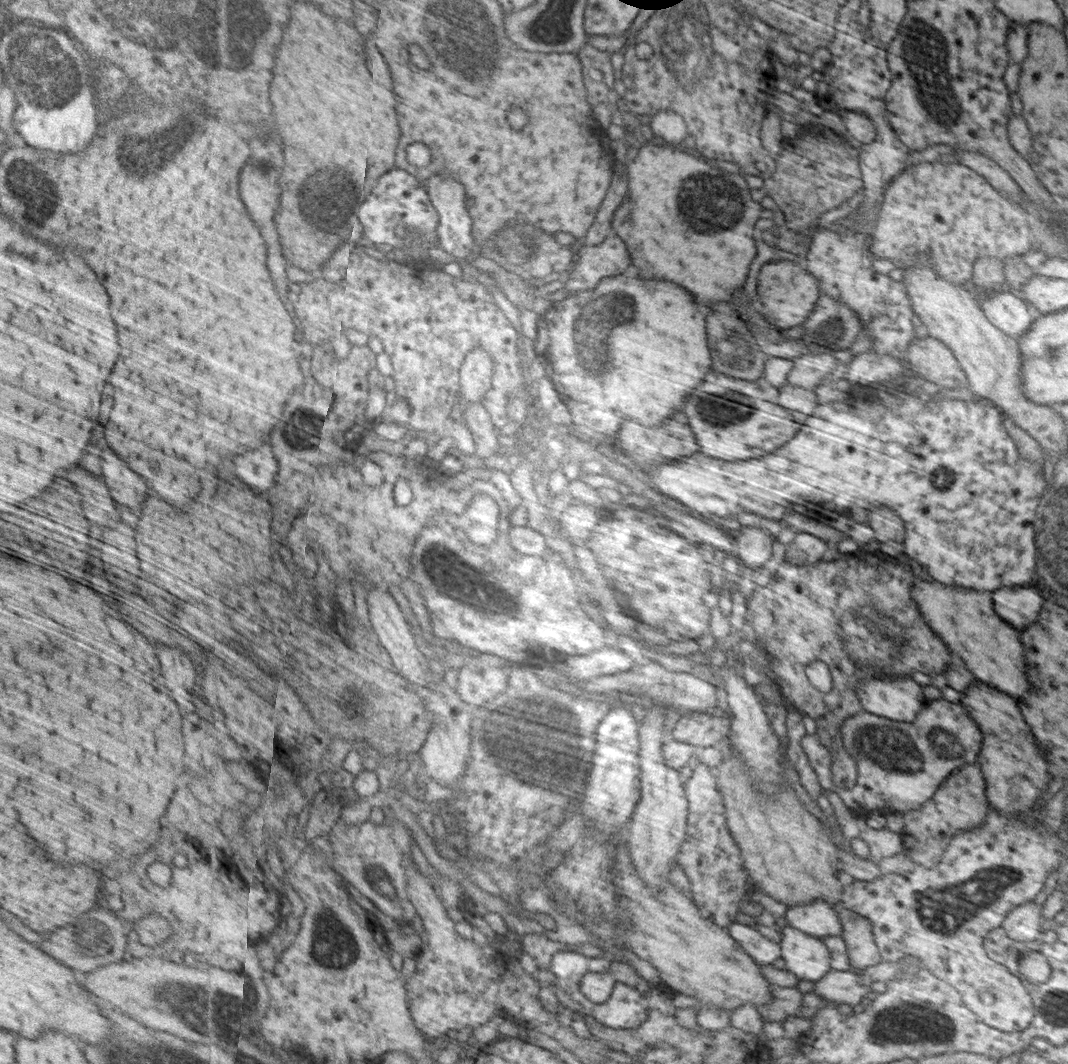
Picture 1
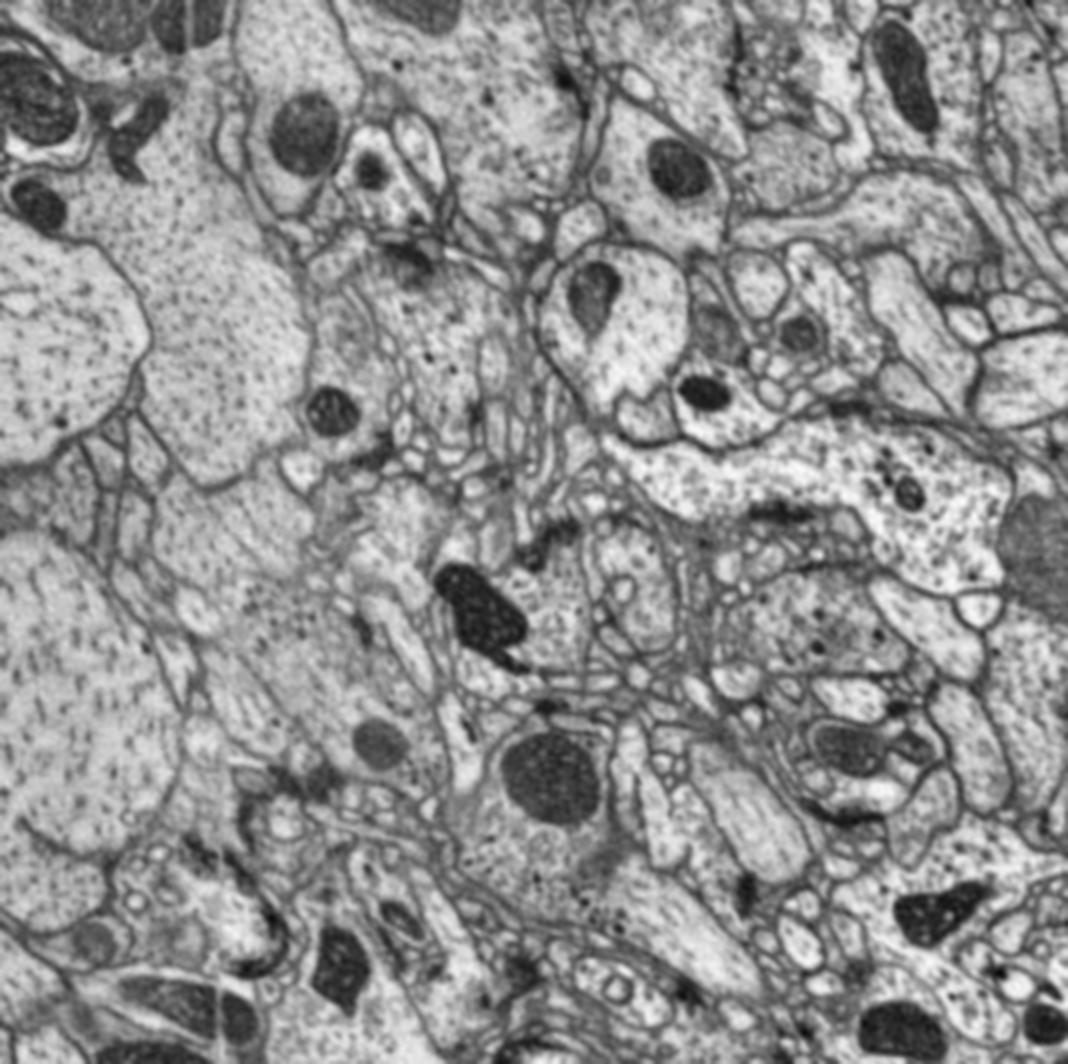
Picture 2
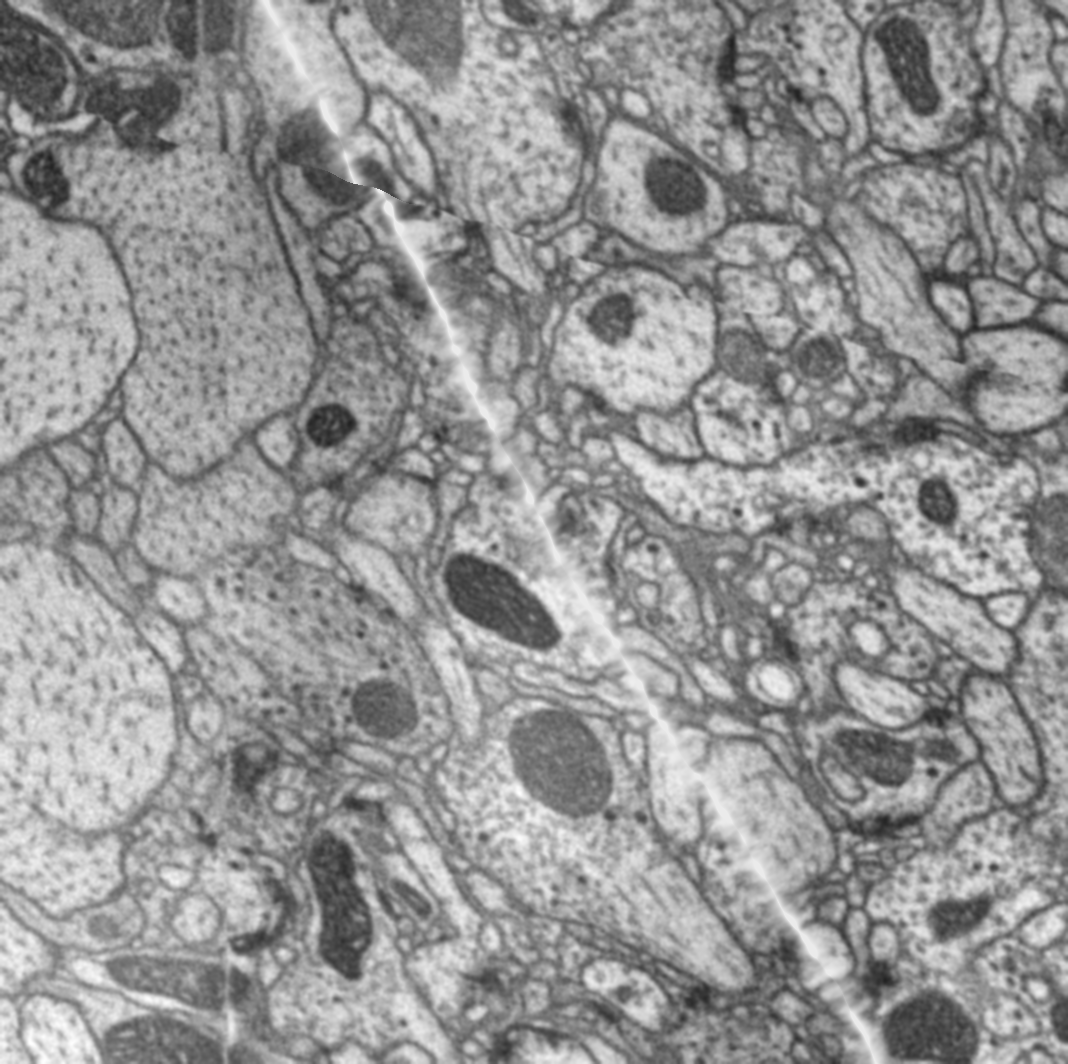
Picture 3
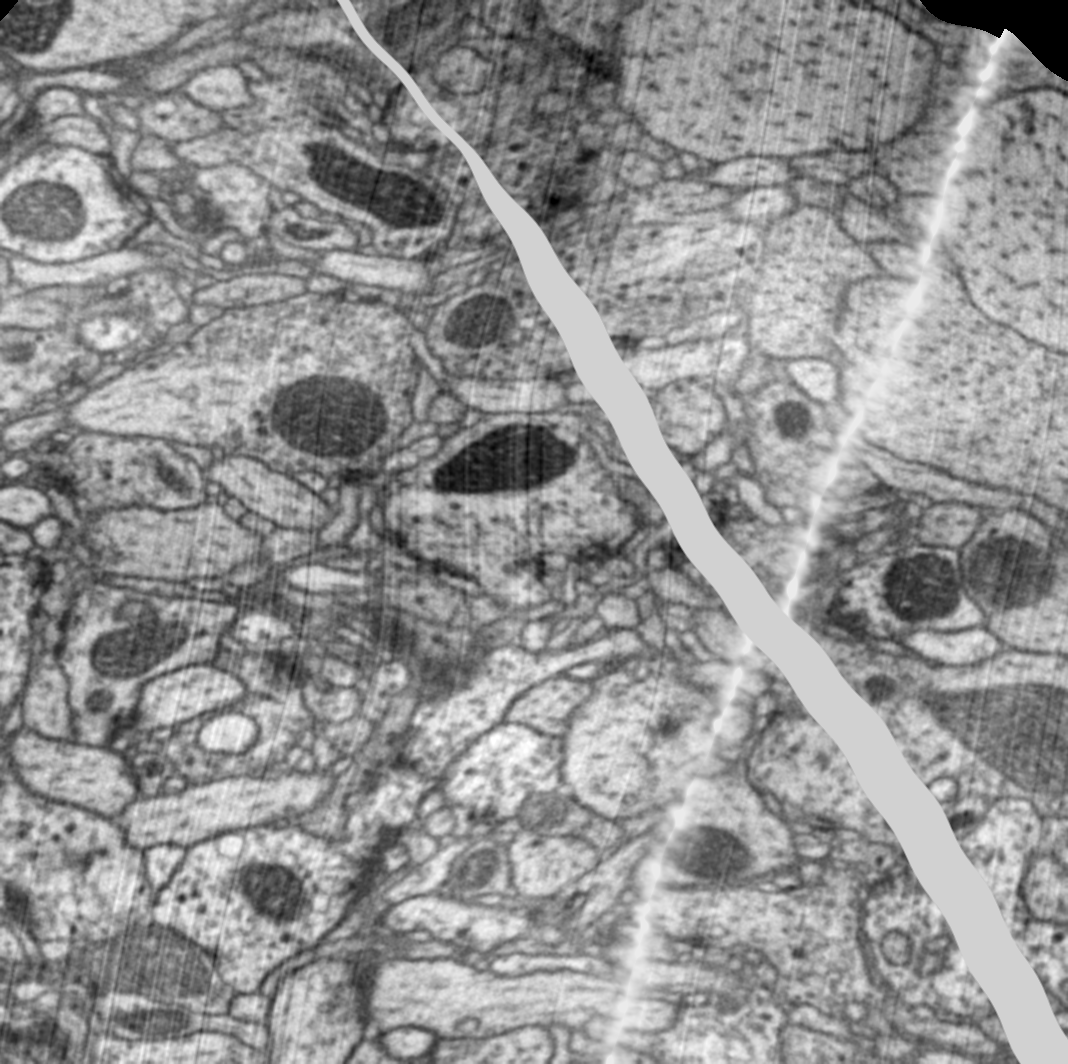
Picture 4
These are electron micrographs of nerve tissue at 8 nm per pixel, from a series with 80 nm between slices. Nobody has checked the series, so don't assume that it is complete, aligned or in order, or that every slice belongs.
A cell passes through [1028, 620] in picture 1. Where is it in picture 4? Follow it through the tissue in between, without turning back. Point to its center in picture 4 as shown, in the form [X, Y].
[160, 863]

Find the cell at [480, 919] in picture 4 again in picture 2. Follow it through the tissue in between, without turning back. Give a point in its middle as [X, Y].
[816, 277]

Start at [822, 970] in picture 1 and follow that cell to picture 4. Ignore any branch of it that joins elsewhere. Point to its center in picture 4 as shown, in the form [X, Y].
[21, 506]

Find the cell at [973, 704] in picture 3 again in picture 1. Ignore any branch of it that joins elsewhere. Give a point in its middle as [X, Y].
[1017, 776]

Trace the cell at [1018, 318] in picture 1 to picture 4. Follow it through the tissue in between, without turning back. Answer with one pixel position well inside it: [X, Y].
[406, 1042]

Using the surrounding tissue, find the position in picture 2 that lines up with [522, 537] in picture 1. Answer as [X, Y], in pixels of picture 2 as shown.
[530, 558]

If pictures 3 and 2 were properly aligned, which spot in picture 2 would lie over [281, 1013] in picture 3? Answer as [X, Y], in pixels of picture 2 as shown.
[274, 1042]

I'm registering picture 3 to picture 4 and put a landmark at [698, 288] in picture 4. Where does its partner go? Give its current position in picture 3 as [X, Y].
[273, 577]

